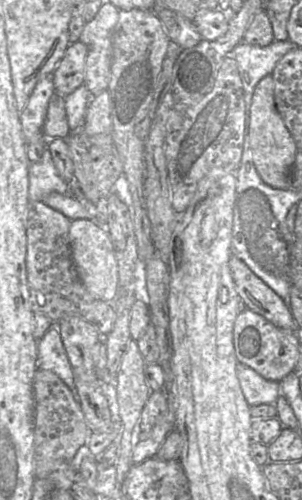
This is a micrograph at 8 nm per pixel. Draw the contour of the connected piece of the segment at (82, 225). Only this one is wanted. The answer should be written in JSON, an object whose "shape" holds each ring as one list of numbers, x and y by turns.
{"shape":[[74,220,69,228,69,240,75,268,87,291,99,300,111,302,118,291,118,266,107,230,90,220]]}

